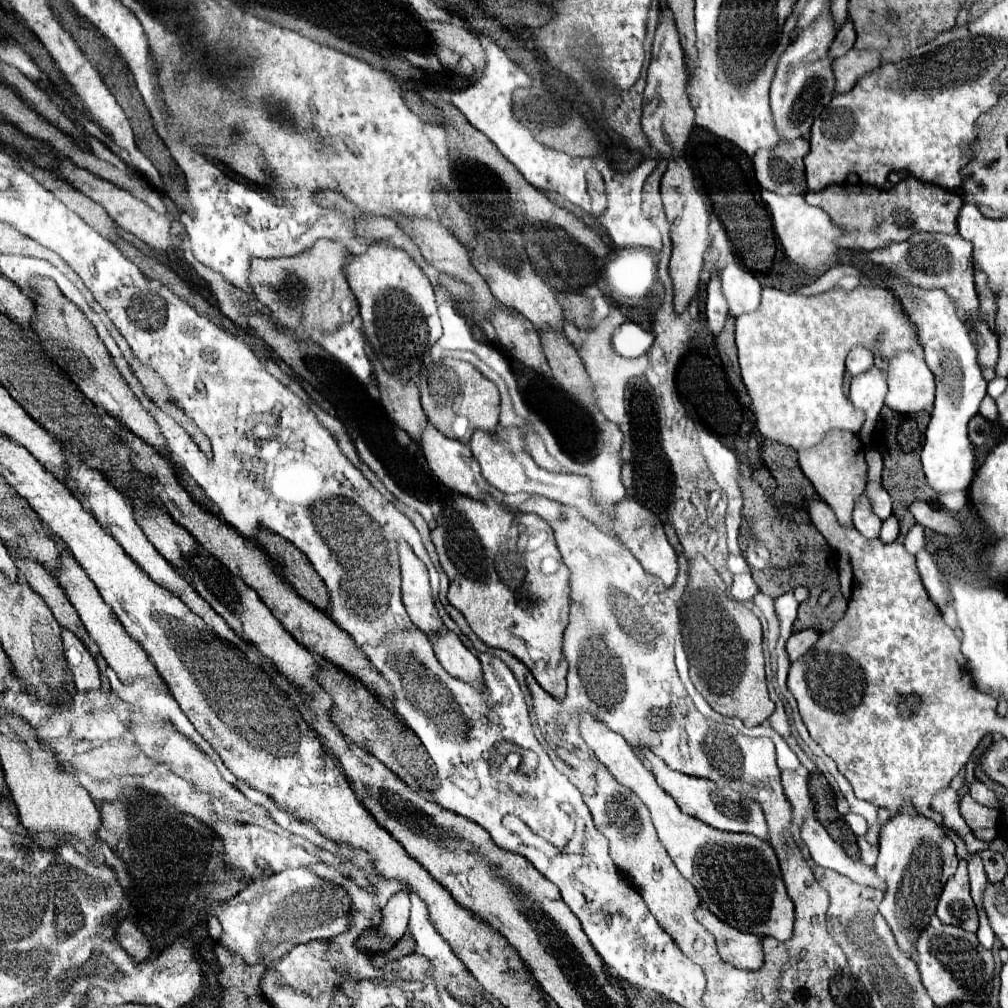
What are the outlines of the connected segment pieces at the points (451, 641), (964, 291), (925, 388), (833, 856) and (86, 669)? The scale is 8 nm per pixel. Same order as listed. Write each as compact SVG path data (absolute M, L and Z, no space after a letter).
M444 629L444 639L434 639L434 651L436 657L440 661L440 665L456 679L462 679L478 689L484 687L484 679L482 679L482 665L478 661L478 657L468 651L462 641L452 635L452 631Z
M916 233L902 243L888 243L880 251L860 253L860 259L872 261L882 267L894 267L898 275L906 277L912 285L920 289L944 289L946 295L956 305L956 313L966 323L970 331L970 339L978 351L980 367L996 367L998 361L998 335L988 327L988 323L980 315L980 301L974 287L974 265L972 265L972 243L962 239L960 235L944 235L944 233Z
M904 351L888 361L888 395L884 403L898 413L932 409L934 375L920 355Z
M814 817L804 819L800 837L806 843L806 847L810 851L810 857L814 859L816 865L834 869L834 871L848 877L848 867L852 867L852 857L848 857L846 851L836 853L836 849L840 849L838 843L834 843L830 839L826 829Z
M62 629L62 643L64 643L64 657L68 659L68 667L72 669L74 683L78 691L98 689L100 687L100 673L94 657L86 649L86 645L68 629Z

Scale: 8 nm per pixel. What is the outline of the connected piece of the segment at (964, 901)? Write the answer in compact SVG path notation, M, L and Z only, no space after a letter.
M964 863L964 867L958 865L958 871L948 879L948 883L940 895L936 915L940 917L942 923L958 925L972 933L978 929L978 909L970 897L966 863Z

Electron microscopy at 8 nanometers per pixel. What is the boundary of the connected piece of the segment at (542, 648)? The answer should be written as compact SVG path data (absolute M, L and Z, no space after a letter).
M454 493L452 497L446 499L444 503L444 509L436 521L436 527L430 531L432 535L432 541L436 545L436 551L438 551L438 557L440 557L440 565L442 569L446 571L448 579L450 579L450 589L448 589L448 601L450 605L454 605L468 621L468 625L472 627L472 631L488 645L488 647L496 647L496 649L506 649L510 653L514 653L530 671L532 675L536 677L536 681L550 693L554 695L556 699L562 699L566 695L566 671L568 671L568 663L562 655L562 633L564 633L564 627L568 625L568 567L562 563L562 557L560 557L560 551L556 547L556 541L554 541L554 533L552 533L552 527L542 521L538 515L532 515L532 513L512 513L508 507L500 505L496 499L492 499L492 495L488 495L484 501L476 501L468 495L460 495L460 493Z

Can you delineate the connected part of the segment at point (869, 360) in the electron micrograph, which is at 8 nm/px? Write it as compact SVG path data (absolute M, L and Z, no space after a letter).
M854 347L846 359L846 371L850 373L850 377L856 377L856 375L868 371L872 365L874 365L874 357L864 347Z

